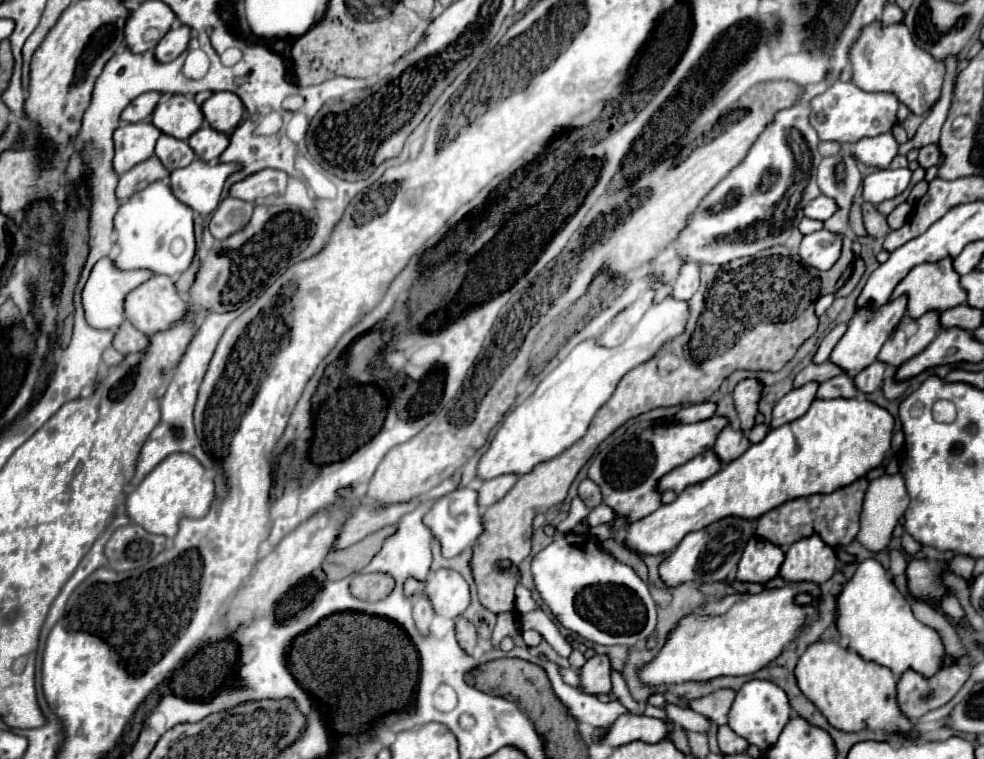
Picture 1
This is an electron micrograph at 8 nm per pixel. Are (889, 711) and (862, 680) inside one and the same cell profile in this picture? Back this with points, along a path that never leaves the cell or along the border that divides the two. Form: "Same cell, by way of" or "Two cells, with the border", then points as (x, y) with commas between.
Same cell, by way of (887, 711)

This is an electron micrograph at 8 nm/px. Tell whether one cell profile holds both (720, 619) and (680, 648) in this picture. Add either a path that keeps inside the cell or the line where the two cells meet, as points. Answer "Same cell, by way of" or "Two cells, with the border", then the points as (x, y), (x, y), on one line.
Same cell, by way of (684, 648)

